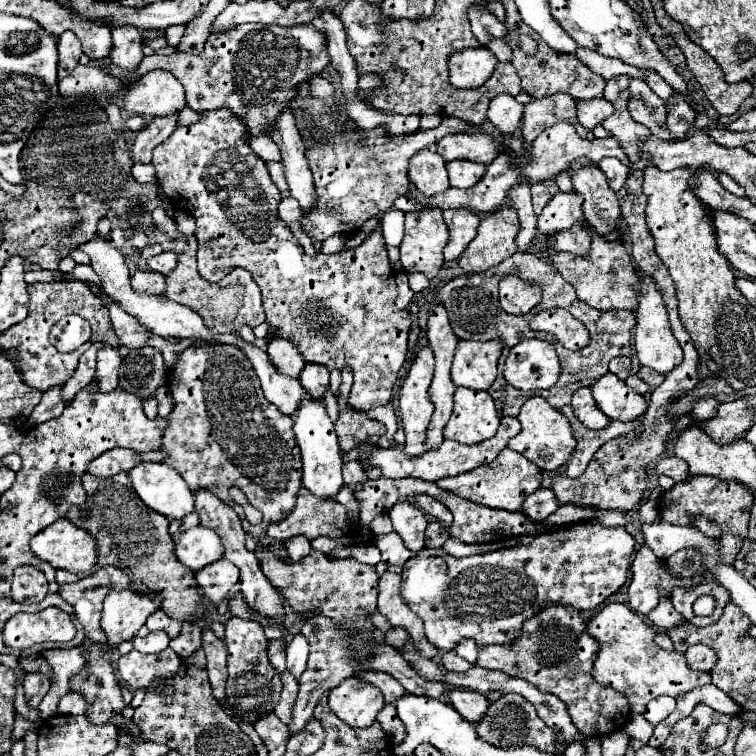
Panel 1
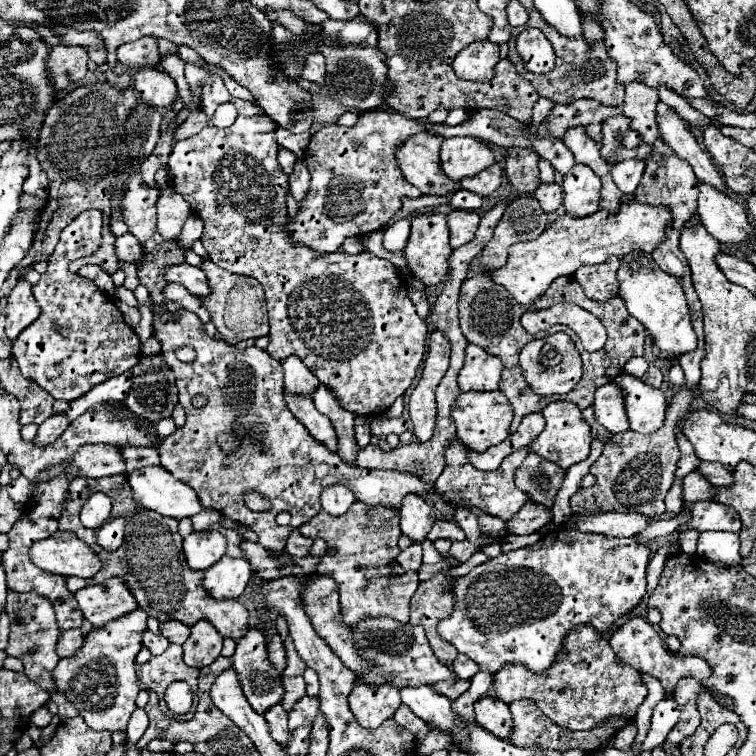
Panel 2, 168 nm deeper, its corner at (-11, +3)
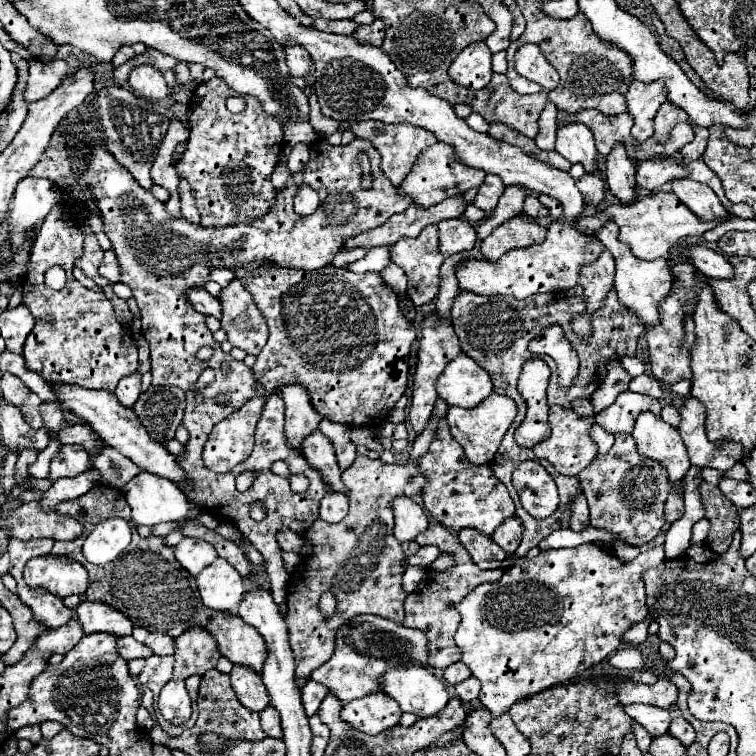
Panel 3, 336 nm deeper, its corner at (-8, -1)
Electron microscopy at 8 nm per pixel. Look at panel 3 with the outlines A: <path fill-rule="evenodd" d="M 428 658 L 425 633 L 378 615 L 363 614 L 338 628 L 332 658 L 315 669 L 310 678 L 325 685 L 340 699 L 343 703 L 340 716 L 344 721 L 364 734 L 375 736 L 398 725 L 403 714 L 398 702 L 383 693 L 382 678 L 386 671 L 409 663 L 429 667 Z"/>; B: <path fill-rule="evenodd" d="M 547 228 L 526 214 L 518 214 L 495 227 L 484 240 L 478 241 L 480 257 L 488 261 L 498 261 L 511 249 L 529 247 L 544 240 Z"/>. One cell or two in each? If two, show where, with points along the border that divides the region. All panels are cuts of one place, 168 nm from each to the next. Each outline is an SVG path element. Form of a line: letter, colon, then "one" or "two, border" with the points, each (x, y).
A: two, border (382, 690), (380, 689), (354, 698), (343, 704)
B: one

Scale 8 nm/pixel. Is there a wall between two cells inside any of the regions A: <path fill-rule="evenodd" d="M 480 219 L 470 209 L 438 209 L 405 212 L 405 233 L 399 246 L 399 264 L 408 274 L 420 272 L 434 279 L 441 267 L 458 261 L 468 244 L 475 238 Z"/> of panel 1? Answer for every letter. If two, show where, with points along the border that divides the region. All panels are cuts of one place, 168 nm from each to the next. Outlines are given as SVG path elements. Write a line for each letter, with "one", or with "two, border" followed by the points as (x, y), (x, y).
A: two, border (443, 211), (443, 221), (448, 231), (448, 239), (442, 250), (446, 263)

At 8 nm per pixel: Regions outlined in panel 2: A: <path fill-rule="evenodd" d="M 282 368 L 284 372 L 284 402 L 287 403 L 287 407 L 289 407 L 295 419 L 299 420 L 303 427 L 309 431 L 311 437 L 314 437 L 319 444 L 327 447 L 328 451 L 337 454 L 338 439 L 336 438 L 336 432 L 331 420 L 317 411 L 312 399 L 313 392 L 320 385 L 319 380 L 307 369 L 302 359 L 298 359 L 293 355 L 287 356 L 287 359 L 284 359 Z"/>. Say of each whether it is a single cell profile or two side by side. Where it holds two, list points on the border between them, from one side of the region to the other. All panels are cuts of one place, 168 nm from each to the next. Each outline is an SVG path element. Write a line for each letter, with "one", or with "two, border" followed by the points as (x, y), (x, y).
A: two, border (284, 392), (289, 391), (311, 397)

